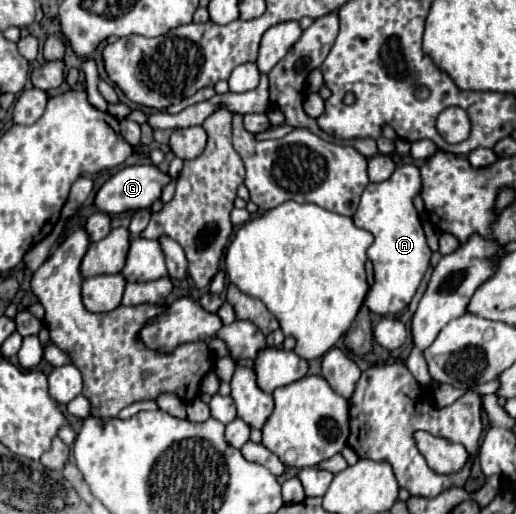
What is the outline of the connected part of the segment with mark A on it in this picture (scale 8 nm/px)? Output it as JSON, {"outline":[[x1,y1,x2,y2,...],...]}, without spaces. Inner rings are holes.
{"outline":[[409,164,399,166,385,182,369,184,363,190,359,208,353,214,353,224,375,236,375,242,367,250,367,258,373,262,375,282,367,292,365,304,381,316,395,316,409,306,431,260,431,250,413,206,413,196,419,194,419,188,419,168]]}

